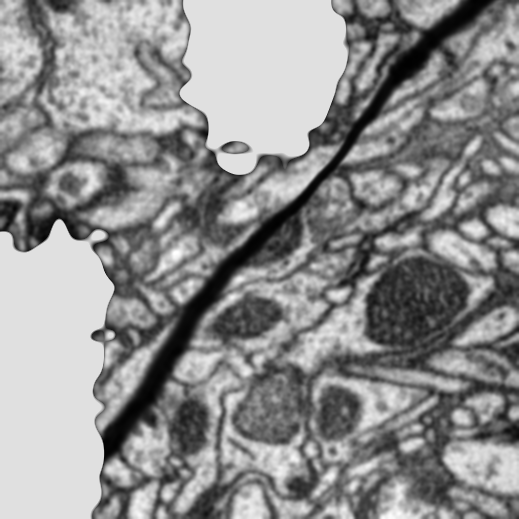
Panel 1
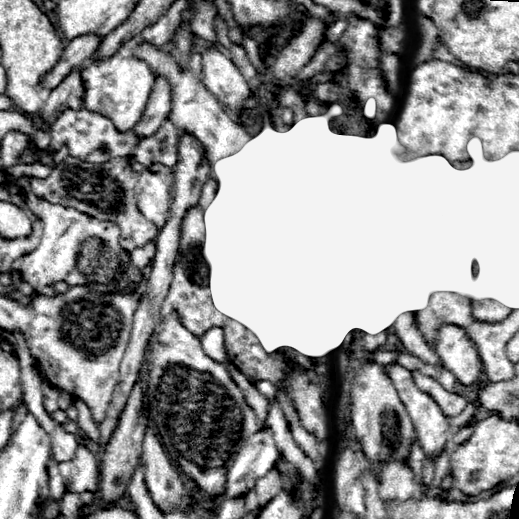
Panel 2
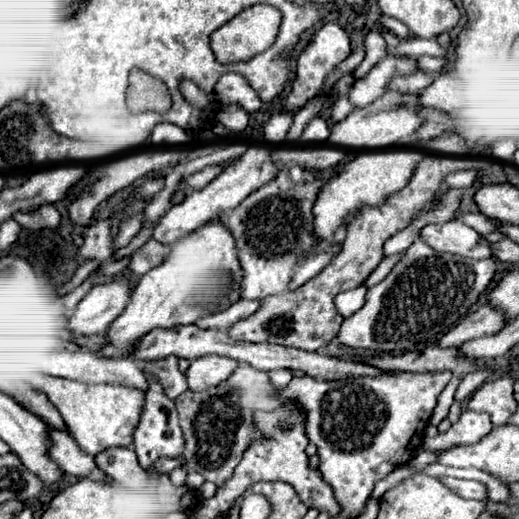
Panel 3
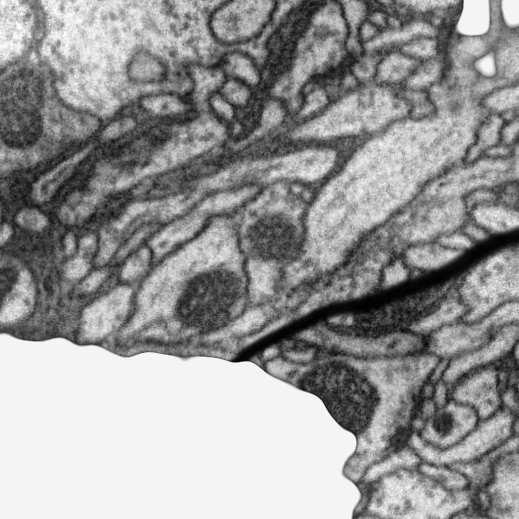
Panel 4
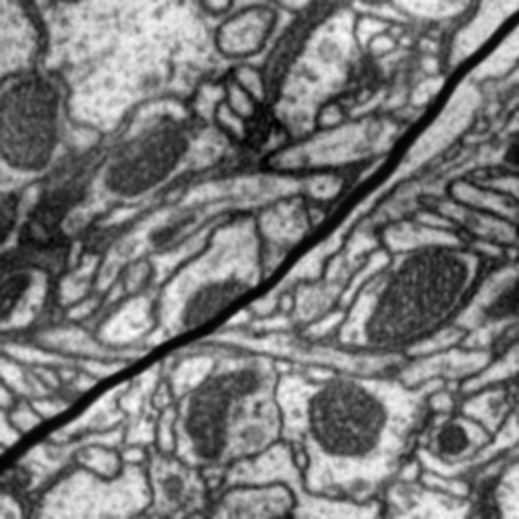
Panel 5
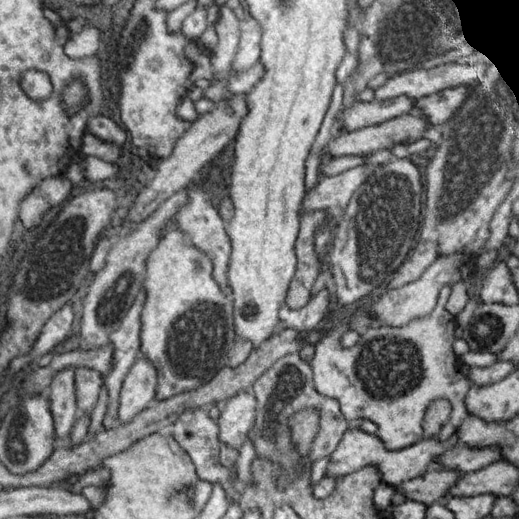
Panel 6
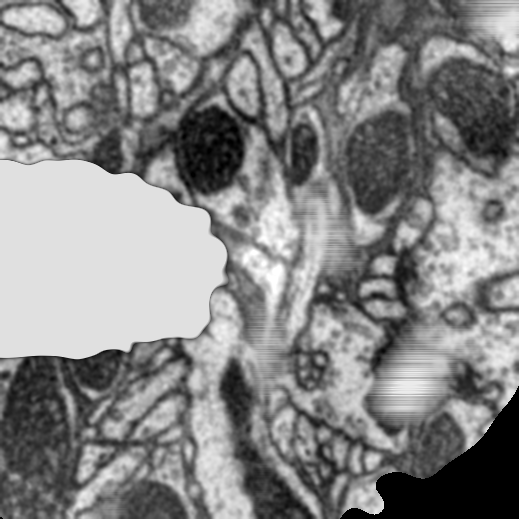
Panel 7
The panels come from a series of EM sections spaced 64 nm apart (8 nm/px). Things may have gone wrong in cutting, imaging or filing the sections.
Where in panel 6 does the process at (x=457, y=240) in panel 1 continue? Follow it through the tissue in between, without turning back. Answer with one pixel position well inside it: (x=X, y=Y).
(x=334, y=192)

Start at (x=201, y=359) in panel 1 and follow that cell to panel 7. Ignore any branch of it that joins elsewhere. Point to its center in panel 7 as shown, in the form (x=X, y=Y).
(x=144, y=103)

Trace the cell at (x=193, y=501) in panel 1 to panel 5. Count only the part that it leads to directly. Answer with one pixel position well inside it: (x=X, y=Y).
(x=234, y=414)

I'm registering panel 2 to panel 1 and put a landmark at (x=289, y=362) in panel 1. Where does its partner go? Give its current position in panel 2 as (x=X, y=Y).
(x=148, y=288)

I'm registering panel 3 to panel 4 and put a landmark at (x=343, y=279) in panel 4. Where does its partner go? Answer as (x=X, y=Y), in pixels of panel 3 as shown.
(x=342, y=264)

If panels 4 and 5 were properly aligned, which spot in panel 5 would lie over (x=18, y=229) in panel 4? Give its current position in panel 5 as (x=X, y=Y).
(x=27, y=246)

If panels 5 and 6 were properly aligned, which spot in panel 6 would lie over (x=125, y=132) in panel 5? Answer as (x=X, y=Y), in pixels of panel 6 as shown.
(x=28, y=242)

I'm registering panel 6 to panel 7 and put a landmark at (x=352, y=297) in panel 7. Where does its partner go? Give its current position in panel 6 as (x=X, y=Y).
(x=128, y=148)

